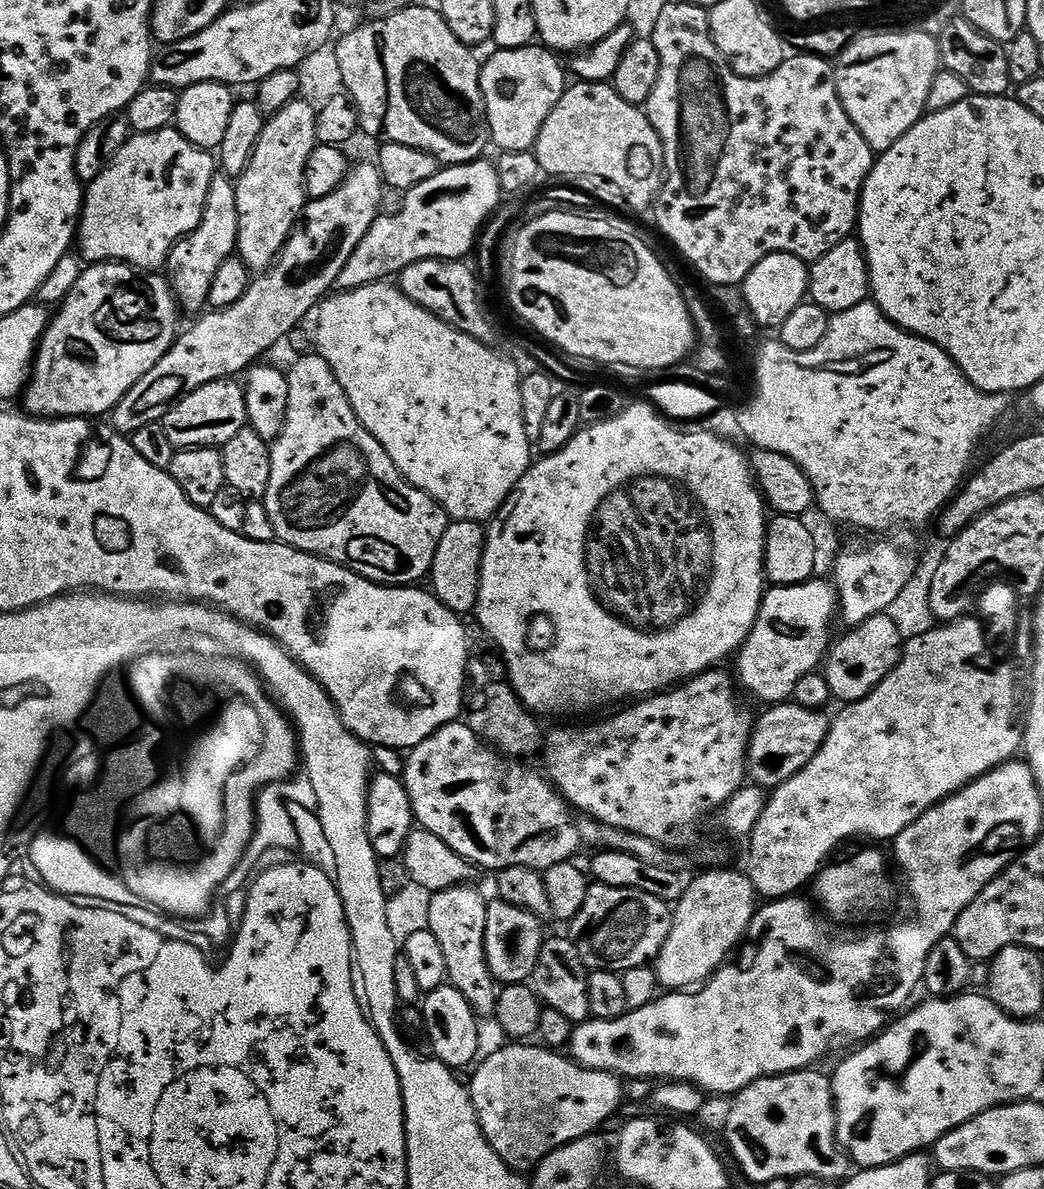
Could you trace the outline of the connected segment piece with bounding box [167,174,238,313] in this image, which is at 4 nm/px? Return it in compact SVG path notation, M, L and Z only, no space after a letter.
M217 174L210 182L210 194L206 194L206 206L202 222L191 236L176 245L168 257L167 267L173 268L170 283L178 297L190 311L199 313L208 304L208 295L214 278L224 262L237 255L238 242L238 198L233 177Z

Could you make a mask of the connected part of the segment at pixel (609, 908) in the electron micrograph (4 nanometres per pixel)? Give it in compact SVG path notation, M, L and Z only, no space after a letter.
M593 883L586 894L586 906L582 906L582 910L573 918L572 921L570 921L570 928L572 928L572 932L570 931L570 939L575 942L576 949L582 958L585 968L589 970L603 970L606 972L619 972L623 974L626 970L637 968L643 964L651 965L656 957L660 955L662 946L666 942L666 938L672 929L672 914L673 909L665 904L663 900L657 898L654 894L642 894L642 890L618 890L614 886Z

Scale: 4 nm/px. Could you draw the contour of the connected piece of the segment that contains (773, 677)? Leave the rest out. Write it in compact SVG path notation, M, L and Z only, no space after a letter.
M811 578L796 585L772 586L764 593L758 618L735 661L739 687L747 695L749 692L754 699L761 700L761 705L791 701L794 686L798 686L801 678L815 673L829 651L828 627L832 619L837 619L838 597L829 581L827 584L818 579Z

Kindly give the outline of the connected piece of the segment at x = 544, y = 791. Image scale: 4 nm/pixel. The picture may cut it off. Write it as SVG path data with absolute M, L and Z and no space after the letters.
M453 722L442 726L434 734L430 734L430 738L426 738L419 746L411 749L404 762L402 779L406 786L406 794L410 798L412 812L416 815L416 824L425 828L430 834L437 836L442 842L446 842L446 846L450 846L450 850L454 850L459 856L469 860L477 869L493 868L493 873L496 874L503 872L506 868L534 868L537 872L543 874L550 866L558 866L558 862L572 860L575 857L575 852L582 848L573 809L569 807L564 797L541 773L540 777L534 769L527 768L524 764L527 763L516 758L509 758L497 751L496 748L489 746L476 736L474 730L468 727L467 723Z

